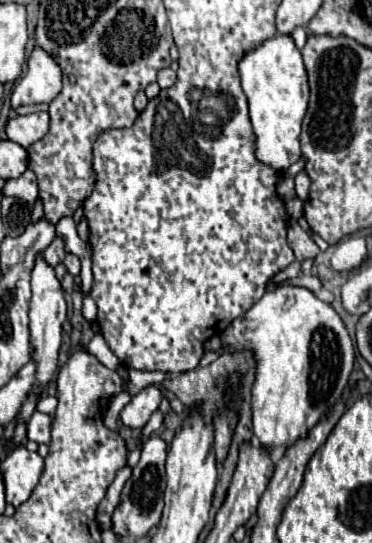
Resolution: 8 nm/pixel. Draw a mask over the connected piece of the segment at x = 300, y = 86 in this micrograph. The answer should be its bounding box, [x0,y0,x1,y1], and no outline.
[238,36,308,172]

